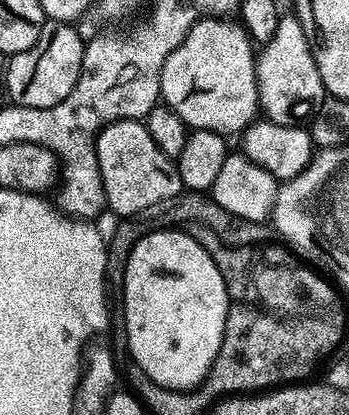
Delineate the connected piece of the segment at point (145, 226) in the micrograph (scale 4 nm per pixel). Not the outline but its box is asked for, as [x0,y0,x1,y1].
[104,190,269,341]

